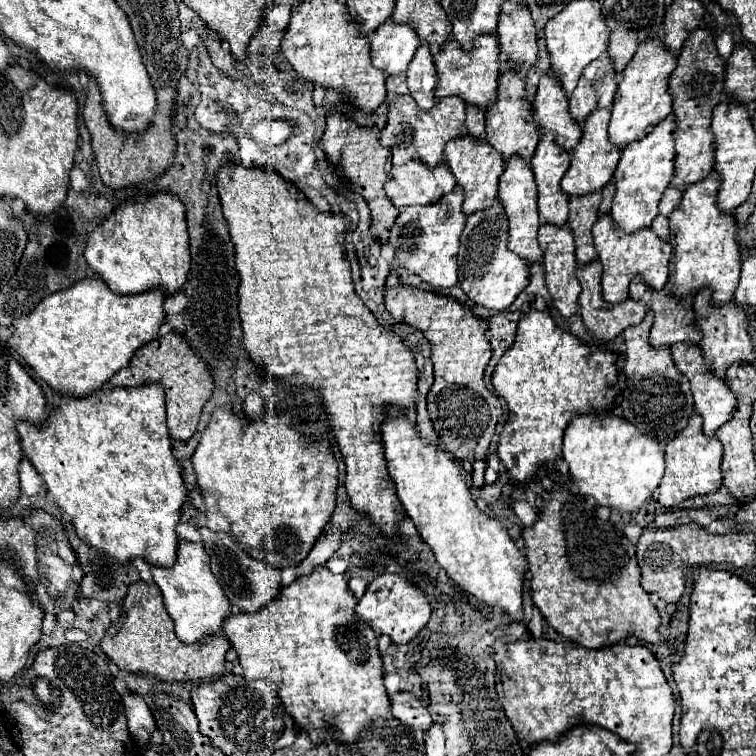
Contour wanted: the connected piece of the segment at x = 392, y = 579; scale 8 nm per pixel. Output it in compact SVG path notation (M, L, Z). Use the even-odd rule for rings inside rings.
M383 574L367 586L363 598L359 600L359 604L355 608L355 614L359 620L369 624L377 636L385 634L391 638L393 644L407 644L429 622L431 606L427 602L427 598L415 588L415 584L411 584L405 576Z

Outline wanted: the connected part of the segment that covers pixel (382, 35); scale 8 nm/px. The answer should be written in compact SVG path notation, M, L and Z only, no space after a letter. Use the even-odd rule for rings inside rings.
M387 22L371 36L371 62L387 76L403 74L419 46L419 38L409 24Z

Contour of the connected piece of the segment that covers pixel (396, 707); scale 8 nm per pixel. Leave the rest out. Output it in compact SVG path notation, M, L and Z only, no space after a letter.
M397 692L391 696L391 708L393 708L393 716L399 718L405 726L409 728L421 728L423 734L431 728L433 720L429 716L429 712L421 706L421 702L409 694L409 692Z

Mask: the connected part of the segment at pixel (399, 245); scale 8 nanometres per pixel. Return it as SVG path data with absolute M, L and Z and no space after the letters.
M457 186L447 198L427 206L407 206L397 216L393 228L389 230L389 244L395 246L395 258L399 266L417 274L423 282L433 288L457 286L457 250L459 236L465 226L465 216L461 212L463 190Z

